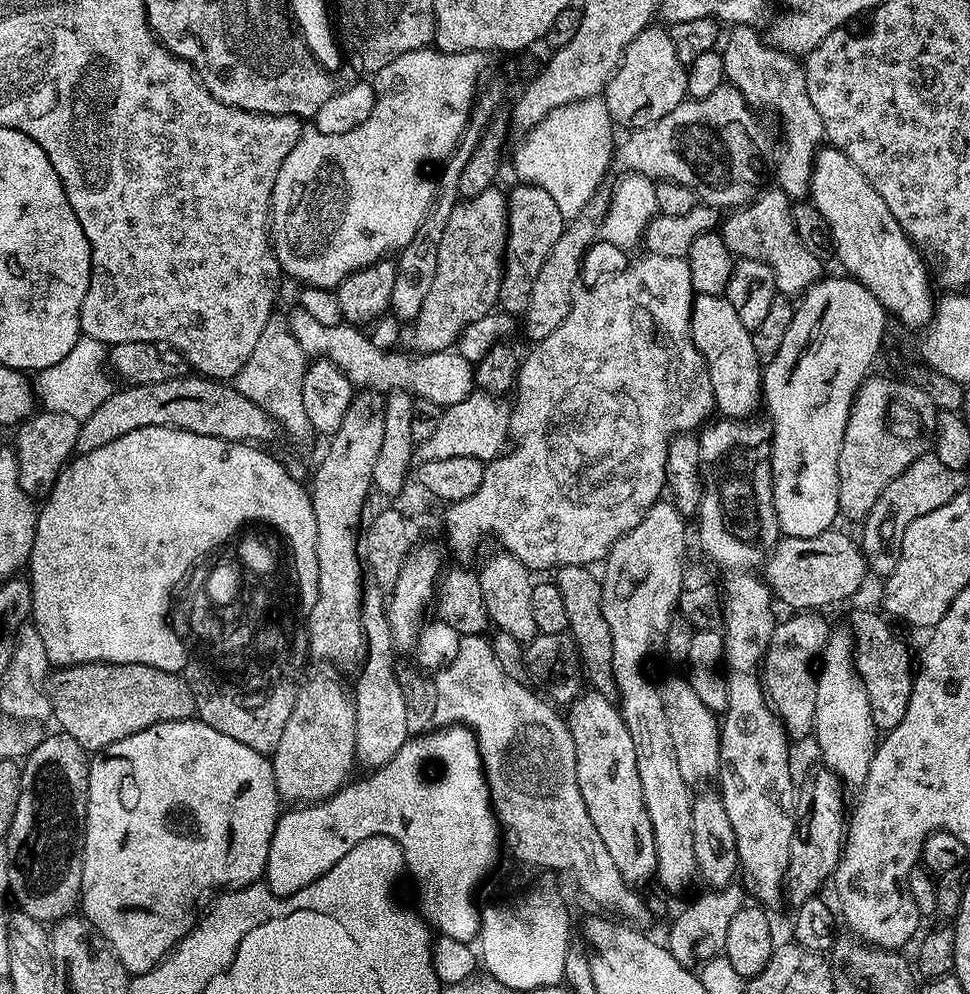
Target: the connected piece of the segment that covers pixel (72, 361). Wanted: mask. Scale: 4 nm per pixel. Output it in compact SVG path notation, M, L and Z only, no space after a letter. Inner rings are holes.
M82 334L62 361L40 369L34 378L34 392L41 407L48 412L69 414L78 421L91 416L114 391L106 371L107 349L107 345Z

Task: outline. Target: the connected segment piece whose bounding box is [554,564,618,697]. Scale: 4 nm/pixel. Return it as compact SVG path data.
M564 564L563 567L555 573L554 583L562 594L562 602L566 605L566 618L568 619L568 632L573 642L576 644L576 650L582 665L583 675L590 683L591 691L602 694L603 696L615 697L617 695L616 679L612 663L614 662L614 642L610 634L610 626L606 626L606 618L602 618L602 590L600 589L601 577L596 576L591 567L578 564Z

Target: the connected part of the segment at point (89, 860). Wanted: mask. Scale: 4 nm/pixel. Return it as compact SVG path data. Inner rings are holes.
M199 718L155 724L146 730L138 730L138 734L130 734L130 738L122 738L100 749L91 757L88 766L88 813L84 827L82 886L79 902L84 919L94 925L96 931L114 950L114 954L118 954L125 970L130 974L149 972L151 968L160 964L161 960L175 948L176 943L196 923L198 919L196 899L207 888L216 888L215 890L245 888L247 884L257 883L267 873L270 844L281 812L282 801L276 792L271 759L265 753L250 750L250 746L242 746L242 742L214 730L214 726L206 726Z

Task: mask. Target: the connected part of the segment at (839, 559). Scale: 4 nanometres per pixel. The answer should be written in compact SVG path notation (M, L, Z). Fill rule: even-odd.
M829 530L814 538L794 538L784 536L772 550L766 561L766 579L769 588L777 601L789 604L792 610L825 610L831 604L840 604L848 600L864 584L864 579L870 576L868 557L864 555L863 547L856 544L844 532Z

